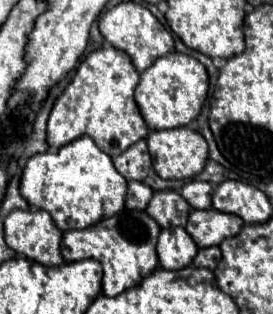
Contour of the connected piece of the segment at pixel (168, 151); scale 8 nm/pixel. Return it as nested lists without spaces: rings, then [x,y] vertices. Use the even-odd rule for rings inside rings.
[[[187,126],[171,128],[171,130],[155,130],[147,136],[147,146],[149,146],[149,154],[153,158],[153,170],[157,172],[157,176],[161,176],[165,180],[193,178],[203,170],[203,166],[205,166],[203,162],[207,162],[205,138]]]

